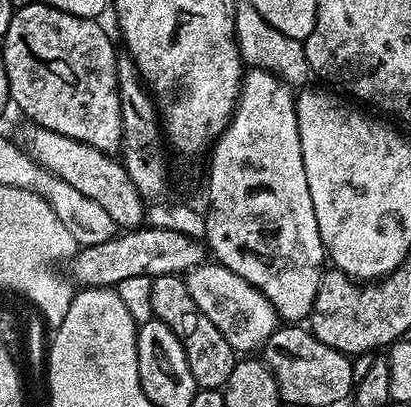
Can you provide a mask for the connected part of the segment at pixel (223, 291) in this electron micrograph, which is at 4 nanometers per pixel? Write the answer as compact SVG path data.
M205 261L187 272L183 280L190 297L194 297L194 305L198 305L198 309L210 317L210 322L218 328L222 337L226 337L233 351L255 352L252 351L255 347L256 350L263 348L276 332L278 316L272 310L272 304L244 278L230 272L225 266L215 261Z

